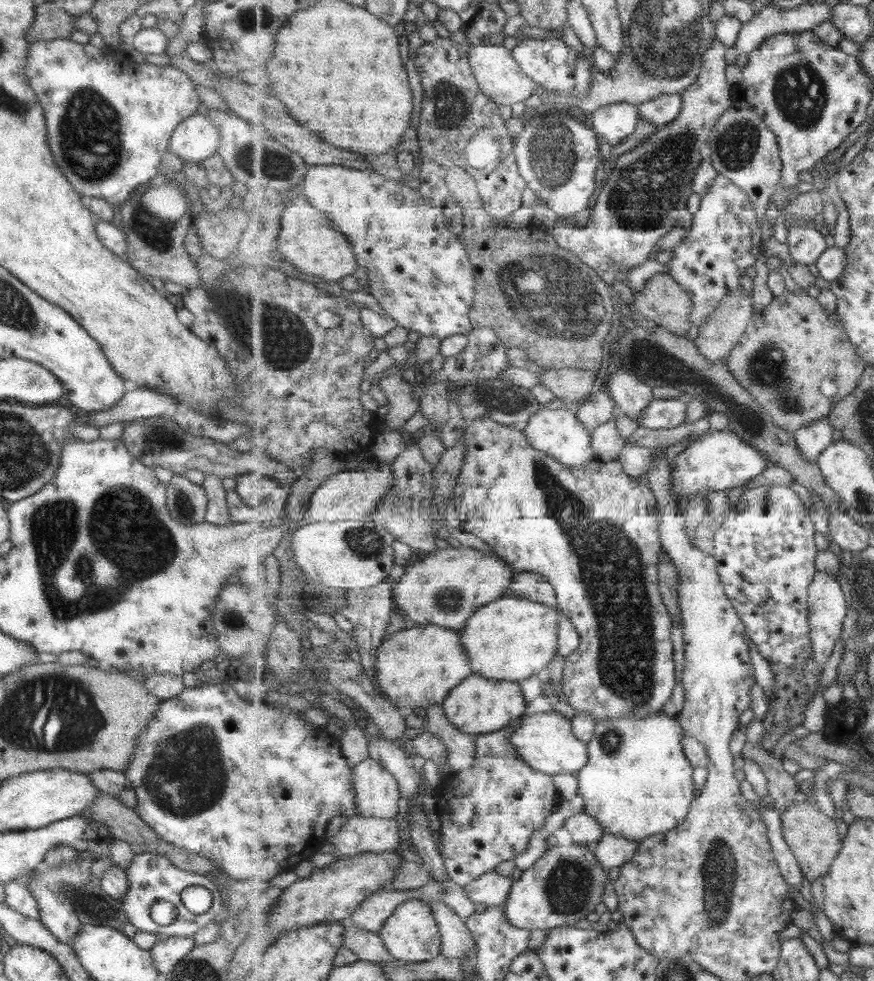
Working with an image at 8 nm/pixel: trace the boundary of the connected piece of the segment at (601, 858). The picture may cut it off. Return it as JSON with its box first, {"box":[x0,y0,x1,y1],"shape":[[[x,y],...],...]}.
{"box":[591,832,639,871],"shape":[[[605,832],[591,851],[595,853],[602,868],[608,871],[615,866],[622,867],[629,860],[634,860],[639,845],[639,840],[629,840],[615,833]]]}

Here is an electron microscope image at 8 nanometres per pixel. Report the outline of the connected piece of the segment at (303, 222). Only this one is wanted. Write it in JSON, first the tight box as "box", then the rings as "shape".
{"box":[278,194,358,282],"shape":[[[302,194],[294,197],[292,204],[283,211],[281,234],[279,234],[278,252],[282,260],[289,262],[301,273],[323,278],[326,282],[339,282],[357,270],[358,262],[354,253],[353,243],[335,230],[328,214],[315,208]]]}

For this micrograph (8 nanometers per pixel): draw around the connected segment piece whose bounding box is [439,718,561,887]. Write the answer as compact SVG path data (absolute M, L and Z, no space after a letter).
M521 718L520 722L519 720L511 722L511 725L508 725L503 730L477 735L476 753L473 766L467 770L461 770L457 773L459 790L465 795L459 795L458 792L457 796L447 807L447 811L441 812L441 818L439 819L441 824L439 827L439 832L442 834L442 845L439 848L440 854L444 859L444 864L448 870L448 876L453 879L453 882L456 882L463 887L471 884L475 879L481 877L482 874L487 874L491 871L494 871L495 868L497 868L497 865L501 864L501 862L513 861L516 856L525 853L525 851L529 848L532 834L538 830L541 830L545 826L547 817L550 814L553 814L558 808L558 805L561 803L561 795L556 789L552 775L542 773L539 770L535 770L532 766L529 766L529 763L526 760L520 758L520 754L518 754L518 748L514 748L514 744L510 742L510 736L512 735L512 732L521 726L521 722L523 722L523 718Z

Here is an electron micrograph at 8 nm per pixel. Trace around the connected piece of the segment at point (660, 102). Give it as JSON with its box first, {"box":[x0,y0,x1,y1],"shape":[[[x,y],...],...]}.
{"box":[638,94,683,126],"shape":[[[663,94],[662,97],[643,102],[638,107],[640,118],[657,126],[665,126],[677,120],[683,112],[683,94]]]}

